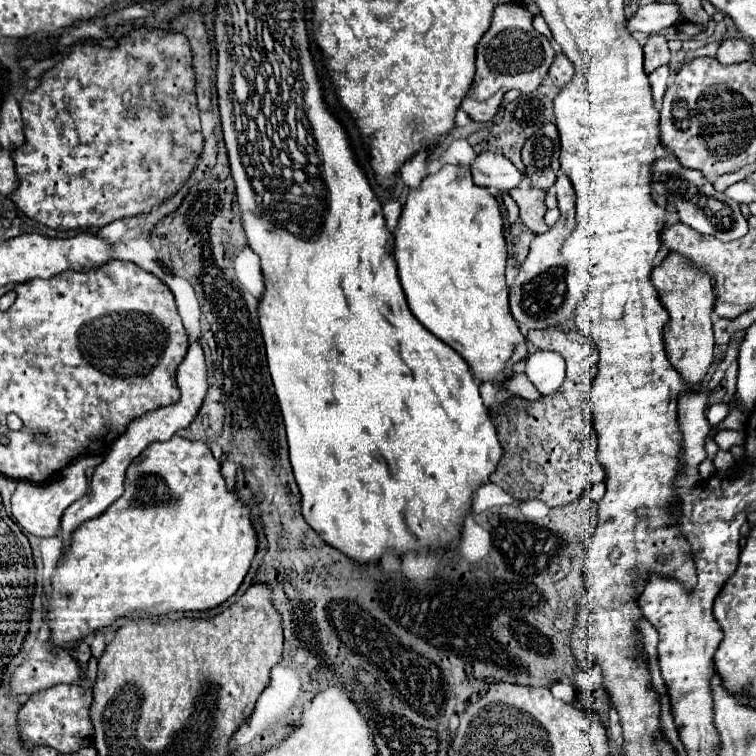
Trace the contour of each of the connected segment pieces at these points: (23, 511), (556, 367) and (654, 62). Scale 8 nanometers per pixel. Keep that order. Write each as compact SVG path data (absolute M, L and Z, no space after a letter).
M102 455L84 456L74 460L72 464L68 464L60 474L56 474L56 478L52 482L46 484L34 484L28 480L18 480L18 488L12 496L12 516L16 518L16 522L30 534L38 536L38 538L46 538L46 536L56 536L60 532L60 518L64 514L64 510L74 504L76 500L80 500L86 490L88 490L88 480L86 480L86 468L96 467L103 462Z
M538 350L526 358L526 376L542 396L556 392L564 382L564 358L556 352Z
M652 36L644 46L644 70L646 74L652 74L656 68L668 64L670 50L668 40L664 36Z

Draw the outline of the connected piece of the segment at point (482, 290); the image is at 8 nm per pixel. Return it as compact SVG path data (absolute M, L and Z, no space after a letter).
M444 164L436 174L428 174L418 190L410 190L398 228L394 230L394 258L412 314L470 364L478 382L490 382L498 388L514 374L514 364L528 356L526 338L508 308L504 278L508 254L502 224L496 198L472 182L470 168Z

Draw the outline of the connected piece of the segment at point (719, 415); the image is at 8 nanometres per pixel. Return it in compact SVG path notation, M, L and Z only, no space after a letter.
M716 402L716 404L712 404L712 406L708 408L706 418L708 418L708 422L710 422L712 426L716 426L716 424L720 424L720 422L728 416L728 412L730 412L728 402Z

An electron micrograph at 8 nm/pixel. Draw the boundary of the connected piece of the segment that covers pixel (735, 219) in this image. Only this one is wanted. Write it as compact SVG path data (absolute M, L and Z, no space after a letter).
M668 152L652 166L652 190L664 196L670 204L674 204L678 208L680 220L700 234L708 234L722 242L730 242L742 238L748 232L748 222L742 216L740 206L726 194L716 192L714 186L698 170L680 168L678 160L674 160Z

